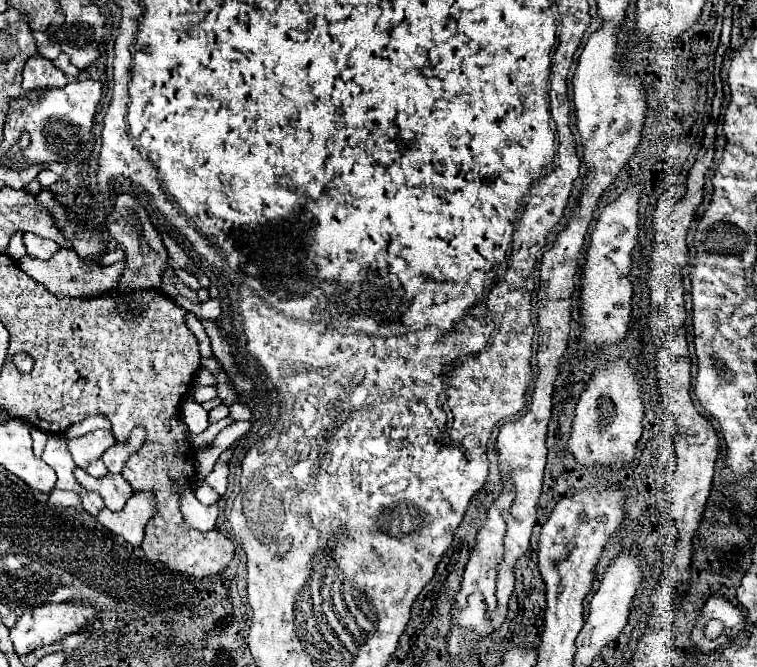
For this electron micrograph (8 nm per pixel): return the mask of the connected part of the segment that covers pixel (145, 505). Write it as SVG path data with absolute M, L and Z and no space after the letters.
M135 492L121 512L103 508L103 526L117 536L123 536L129 544L137 546L143 540L143 530L157 510L153 492Z

